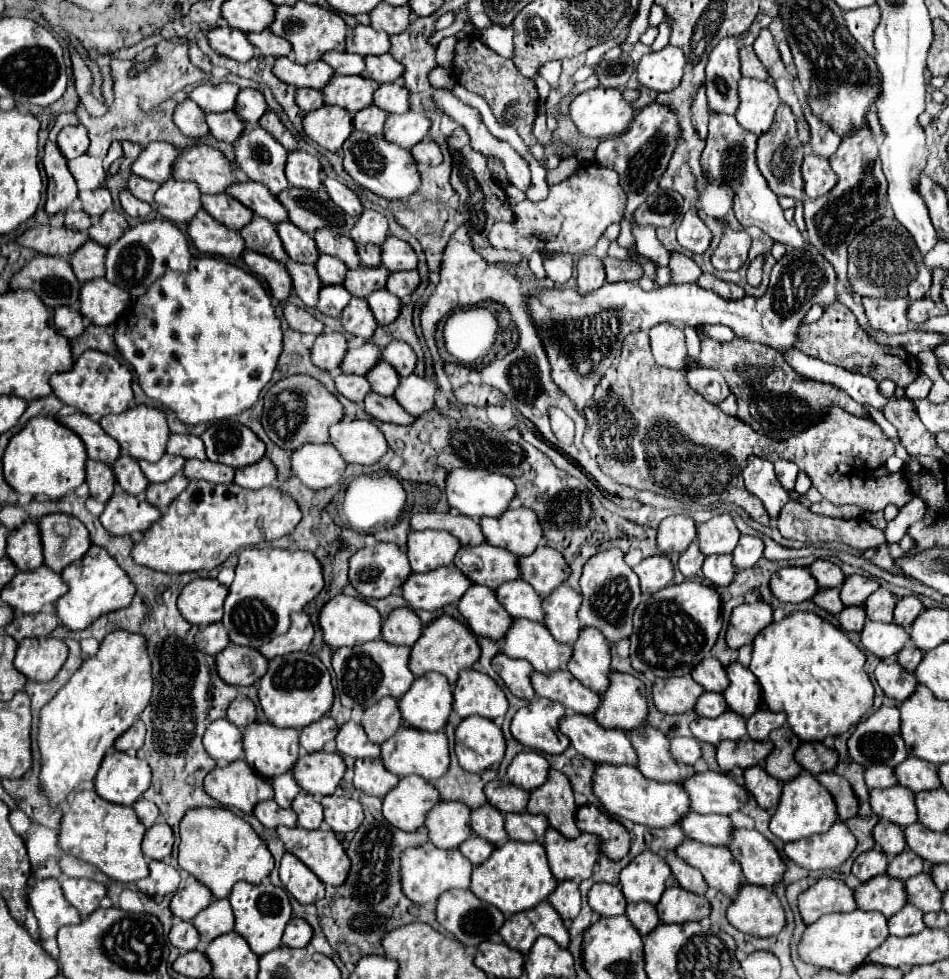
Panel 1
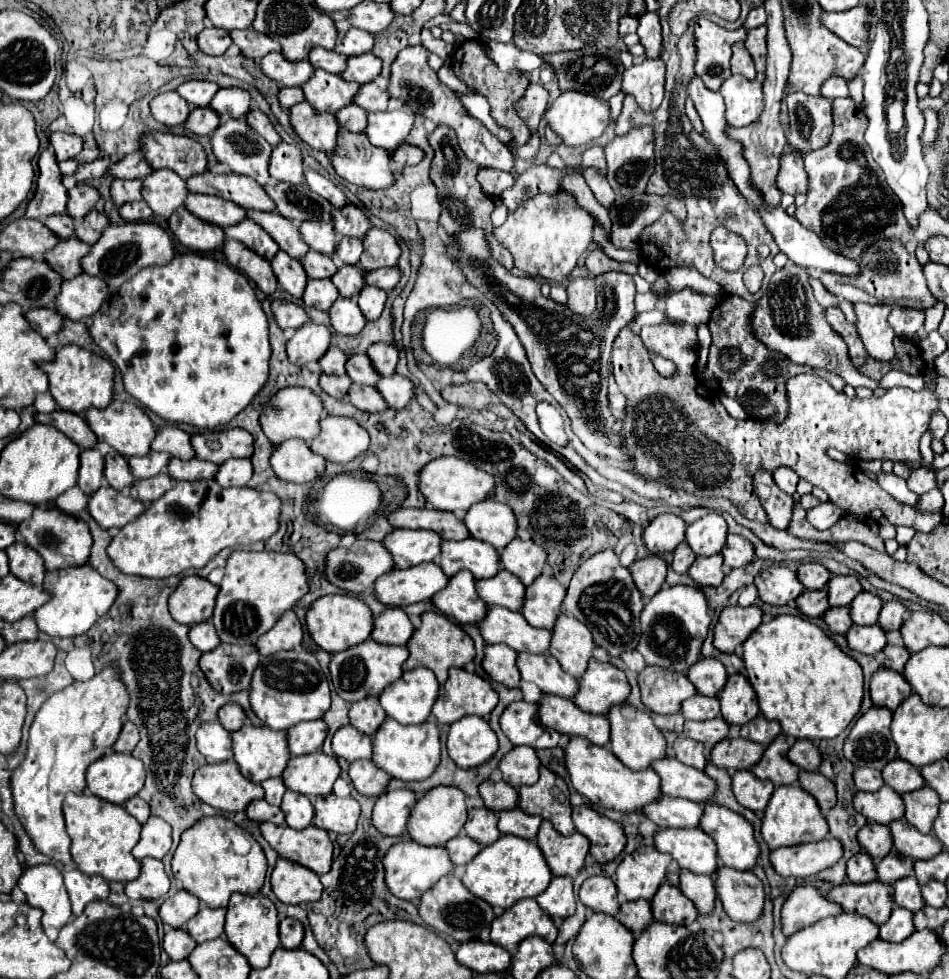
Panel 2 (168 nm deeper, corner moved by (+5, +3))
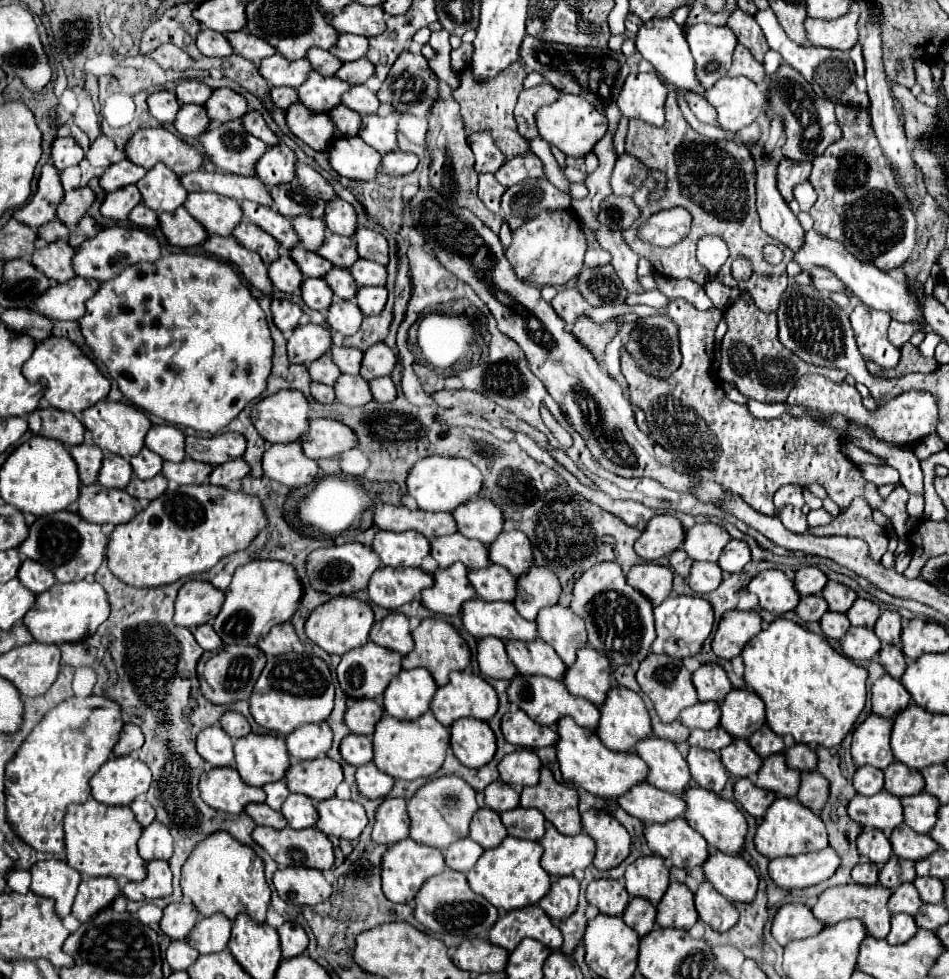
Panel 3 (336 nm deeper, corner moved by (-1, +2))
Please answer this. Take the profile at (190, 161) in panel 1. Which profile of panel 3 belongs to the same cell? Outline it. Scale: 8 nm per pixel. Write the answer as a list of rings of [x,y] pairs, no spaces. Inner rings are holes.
[[[164,127],[138,129],[126,143],[126,159],[144,169],[152,169],[156,163],[164,163],[176,175],[184,175],[200,169],[202,153],[184,143]]]

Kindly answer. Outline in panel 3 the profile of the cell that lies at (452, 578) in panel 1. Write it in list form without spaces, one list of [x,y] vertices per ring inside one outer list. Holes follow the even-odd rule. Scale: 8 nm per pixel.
[[[382,567],[370,577],[366,593],[378,607],[398,609],[428,585],[432,585],[432,577],[422,569]]]

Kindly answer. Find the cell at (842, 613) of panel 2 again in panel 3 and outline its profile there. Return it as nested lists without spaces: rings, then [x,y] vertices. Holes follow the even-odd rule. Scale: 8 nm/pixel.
[[[826,611],[824,617],[820,619],[820,629],[830,639],[838,639],[840,641],[846,635],[848,627],[850,627],[850,621],[848,621],[848,617],[844,613]]]

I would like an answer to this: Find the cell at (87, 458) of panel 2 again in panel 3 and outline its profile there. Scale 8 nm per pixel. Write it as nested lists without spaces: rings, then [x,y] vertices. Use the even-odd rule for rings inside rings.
[[[74,445],[70,447],[70,455],[74,457],[76,465],[78,465],[78,475],[82,485],[92,485],[98,479],[98,471],[102,467],[102,449],[98,449],[96,445]]]

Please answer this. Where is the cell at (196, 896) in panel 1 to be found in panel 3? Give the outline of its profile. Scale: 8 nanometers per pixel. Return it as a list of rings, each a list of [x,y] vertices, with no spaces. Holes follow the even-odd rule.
[[[180,901],[180,903],[170,903],[164,909],[164,917],[160,919],[160,929],[164,935],[168,935],[172,941],[174,939],[184,939],[194,923],[198,921],[198,911],[190,901]]]

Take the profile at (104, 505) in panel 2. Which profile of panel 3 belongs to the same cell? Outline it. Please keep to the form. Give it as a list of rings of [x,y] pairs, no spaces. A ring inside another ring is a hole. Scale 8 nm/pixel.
[[[100,483],[86,485],[80,489],[78,513],[92,523],[120,525],[134,519],[144,505],[130,497],[124,489],[108,489]]]

